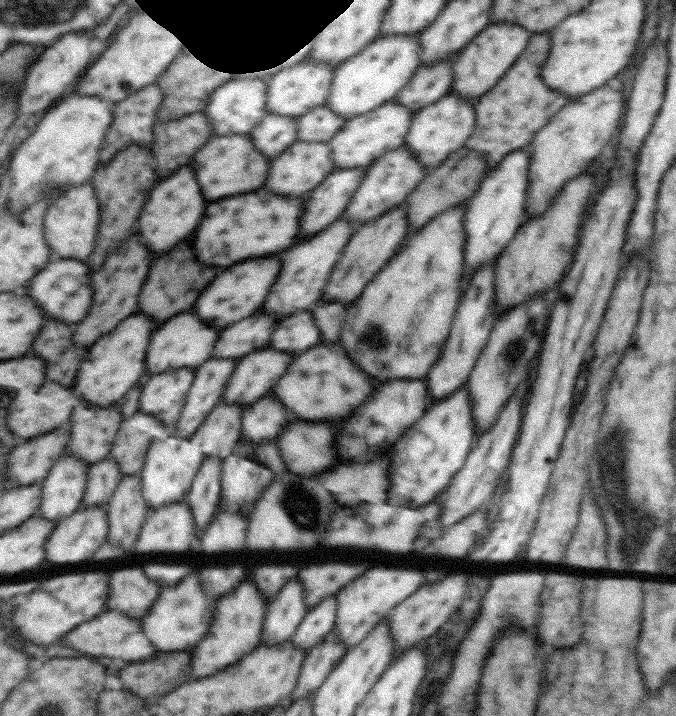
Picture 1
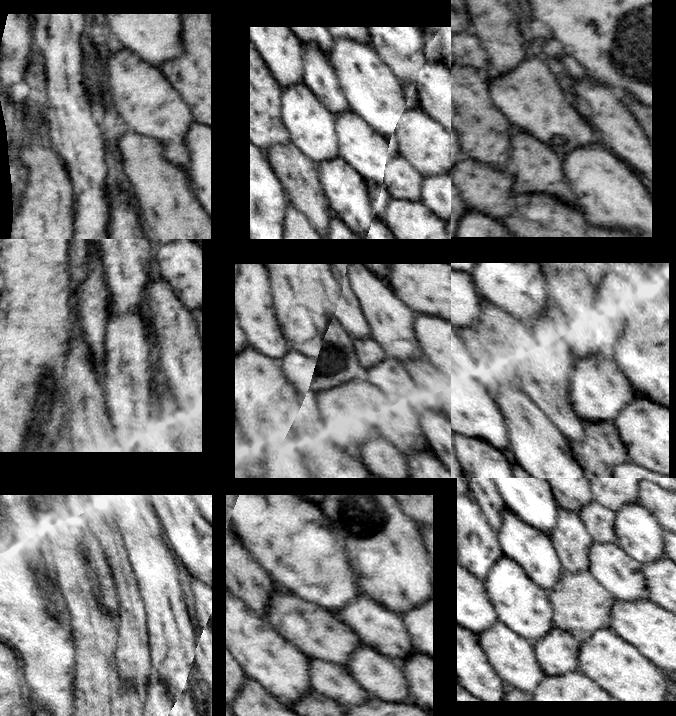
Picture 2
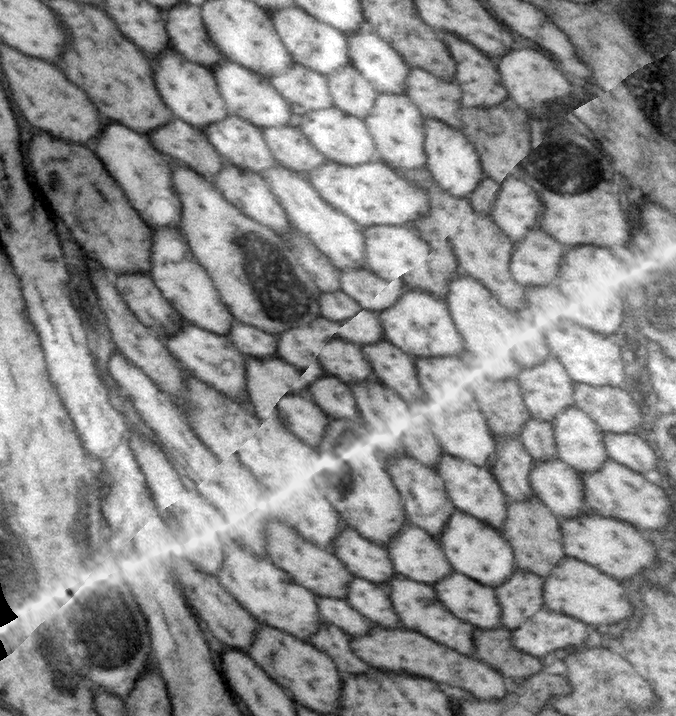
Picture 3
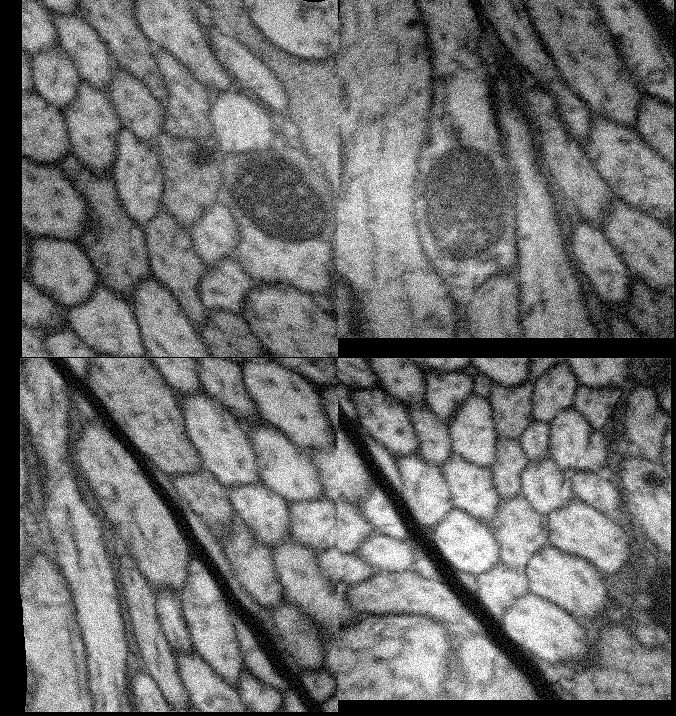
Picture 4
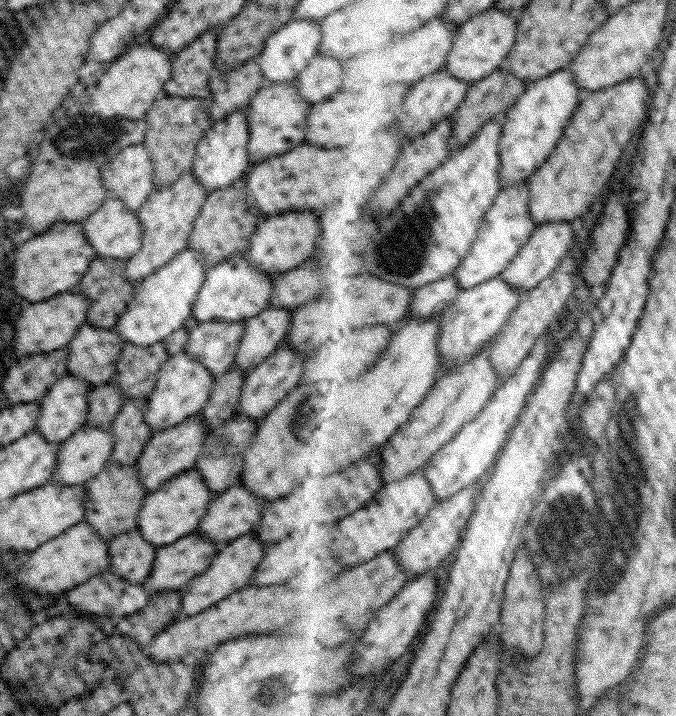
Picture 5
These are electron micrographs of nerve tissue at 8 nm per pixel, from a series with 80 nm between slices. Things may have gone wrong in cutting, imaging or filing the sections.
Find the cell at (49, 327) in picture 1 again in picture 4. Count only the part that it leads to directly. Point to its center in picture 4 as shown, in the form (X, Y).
(228, 340)

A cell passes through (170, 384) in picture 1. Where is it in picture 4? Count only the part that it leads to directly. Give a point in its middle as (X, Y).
(444, 392)

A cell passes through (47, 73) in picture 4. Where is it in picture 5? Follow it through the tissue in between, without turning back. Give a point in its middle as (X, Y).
(322, 78)

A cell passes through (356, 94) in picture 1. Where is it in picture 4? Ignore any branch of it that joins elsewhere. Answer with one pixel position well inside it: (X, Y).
(285, 400)

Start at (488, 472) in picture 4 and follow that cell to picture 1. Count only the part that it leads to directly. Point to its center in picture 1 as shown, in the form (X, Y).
(165, 535)

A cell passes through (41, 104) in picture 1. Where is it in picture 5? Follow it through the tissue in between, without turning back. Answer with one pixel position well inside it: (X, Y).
(107, 45)

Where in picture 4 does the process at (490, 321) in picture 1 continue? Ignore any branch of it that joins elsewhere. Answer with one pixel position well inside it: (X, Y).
(210, 629)

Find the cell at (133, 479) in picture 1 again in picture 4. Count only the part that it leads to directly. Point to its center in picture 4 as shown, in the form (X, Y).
(509, 464)

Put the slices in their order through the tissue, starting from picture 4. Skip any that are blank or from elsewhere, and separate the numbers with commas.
4, 3, 5, 2, 1

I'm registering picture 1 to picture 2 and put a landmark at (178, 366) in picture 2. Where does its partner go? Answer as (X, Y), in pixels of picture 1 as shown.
(490, 461)

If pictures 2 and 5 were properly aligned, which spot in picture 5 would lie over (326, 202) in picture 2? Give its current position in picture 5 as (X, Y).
(443, 129)

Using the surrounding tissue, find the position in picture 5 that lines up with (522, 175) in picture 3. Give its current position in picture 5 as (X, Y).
(129, 140)

